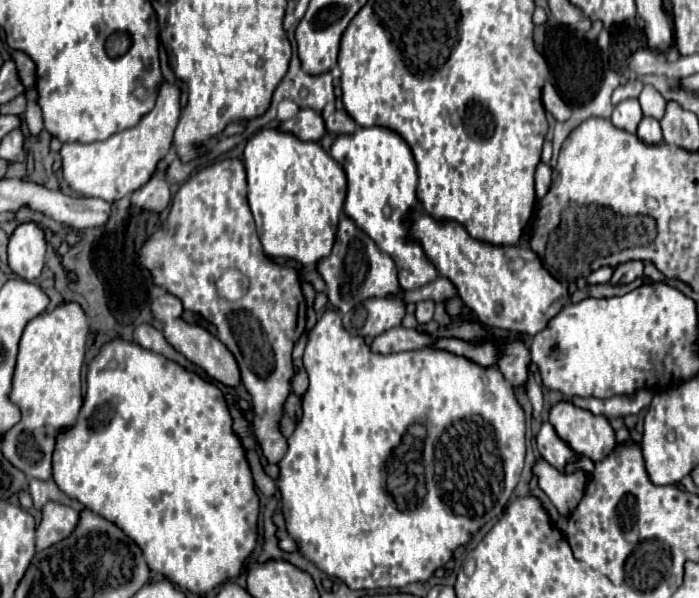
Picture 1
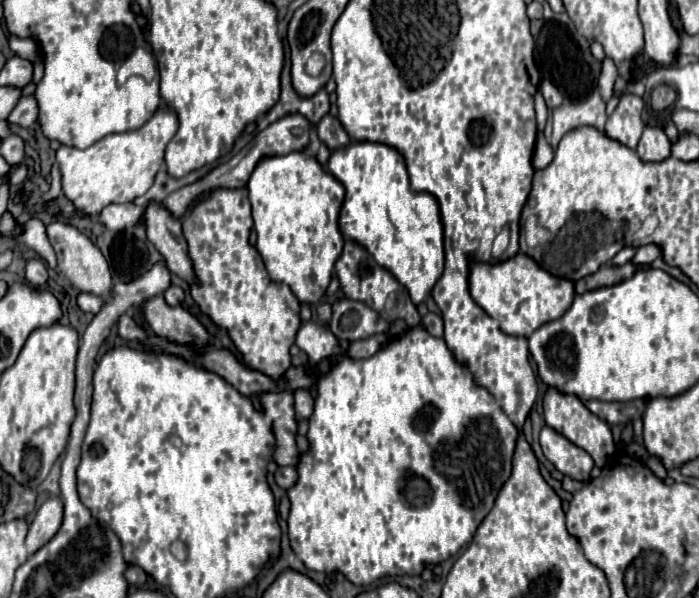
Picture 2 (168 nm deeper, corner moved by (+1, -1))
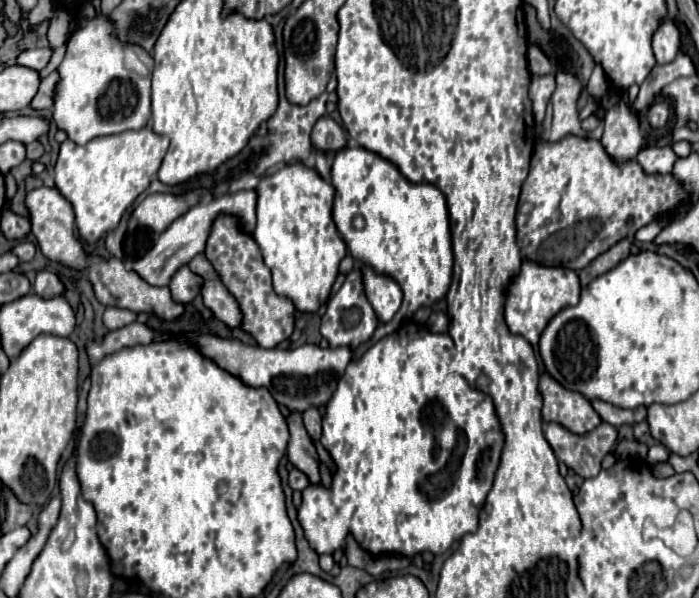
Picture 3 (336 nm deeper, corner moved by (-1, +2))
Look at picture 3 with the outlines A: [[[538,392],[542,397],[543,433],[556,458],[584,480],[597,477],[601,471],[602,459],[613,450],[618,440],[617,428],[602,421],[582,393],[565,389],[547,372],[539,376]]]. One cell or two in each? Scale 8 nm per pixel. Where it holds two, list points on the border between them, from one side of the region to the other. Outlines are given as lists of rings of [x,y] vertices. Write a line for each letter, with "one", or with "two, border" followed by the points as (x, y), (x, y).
A: two, border (602, 422), (583, 433), (573, 432), (559, 422), (550, 421), (544, 423)

